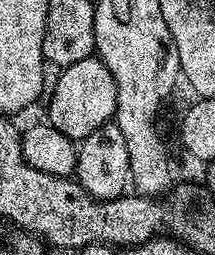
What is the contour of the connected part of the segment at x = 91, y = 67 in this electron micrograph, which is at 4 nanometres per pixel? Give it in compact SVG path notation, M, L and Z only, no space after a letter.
M95 55L81 59L81 63L73 63L58 75L60 77L55 81L51 102L47 105L46 120L54 129L79 143L114 118L117 103L115 80L109 67L105 67L105 63Z

